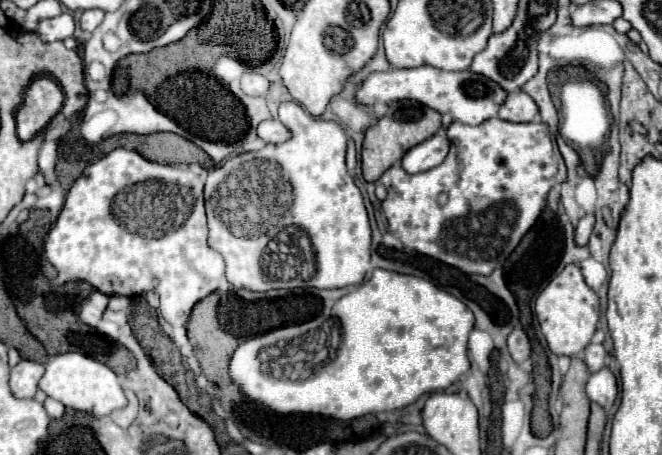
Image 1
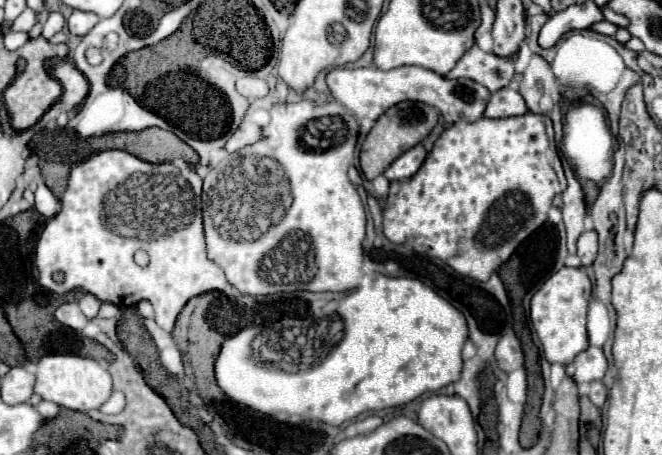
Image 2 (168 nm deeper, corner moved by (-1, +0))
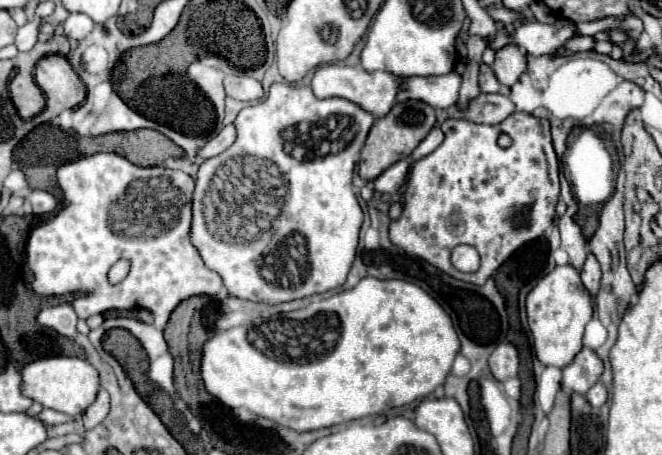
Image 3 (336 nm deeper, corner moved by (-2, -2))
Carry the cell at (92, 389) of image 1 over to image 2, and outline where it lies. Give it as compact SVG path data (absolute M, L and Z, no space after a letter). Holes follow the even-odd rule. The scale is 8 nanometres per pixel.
M49 354L37 362L35 394L39 394L43 400L55 402L69 410L89 412L101 408L111 398L113 384L107 368L93 358L83 358L75 354Z

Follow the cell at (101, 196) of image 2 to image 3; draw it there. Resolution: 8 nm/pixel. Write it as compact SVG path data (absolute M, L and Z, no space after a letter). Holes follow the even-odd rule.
M92 154L62 164L56 172L56 178L68 204L54 218L36 226L30 232L26 244L26 262L34 272L32 288L36 294L42 296L60 296L70 292L92 294L92 314L102 314L108 310L144 308L152 312L158 330L166 326L170 312L184 298L198 294L206 296L220 294L222 278L204 266L200 254L196 254L196 248L188 238L192 222L190 206L192 206L194 180L186 172L168 170L164 166L154 166L154 168L132 166L132 162L120 158L118 154ZM120 258L126 258L130 262L130 272L126 280L112 286L106 274L110 266Z

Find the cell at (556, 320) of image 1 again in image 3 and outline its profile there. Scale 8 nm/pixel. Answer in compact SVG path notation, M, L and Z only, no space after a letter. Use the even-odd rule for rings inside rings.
M556 266L550 274L546 274L526 296L526 314L528 326L534 336L534 352L536 358L544 366L564 368L572 358L582 350L582 334L584 326L592 318L592 298L580 282L580 272L566 266Z

